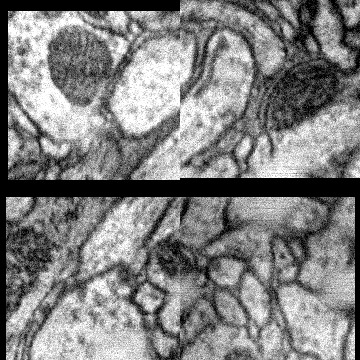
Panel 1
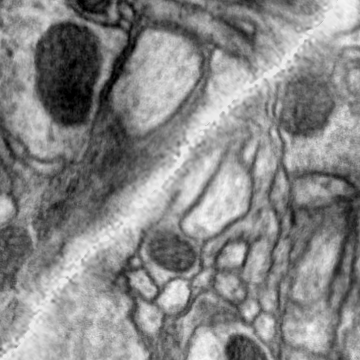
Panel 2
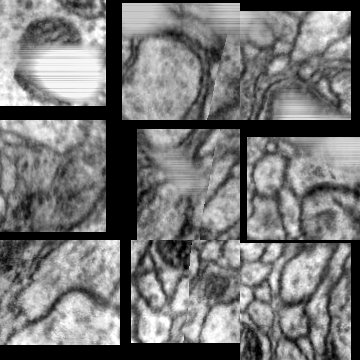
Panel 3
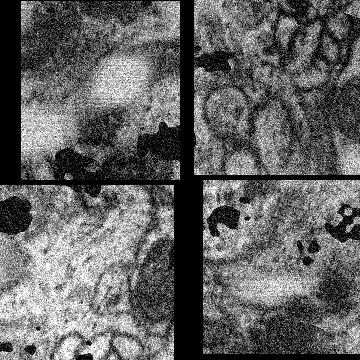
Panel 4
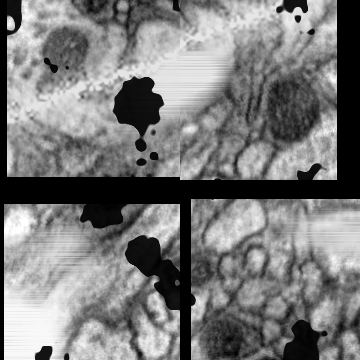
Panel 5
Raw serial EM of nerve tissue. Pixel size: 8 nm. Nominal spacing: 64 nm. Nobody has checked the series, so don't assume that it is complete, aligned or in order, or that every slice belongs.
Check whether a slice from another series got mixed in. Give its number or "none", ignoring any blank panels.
4

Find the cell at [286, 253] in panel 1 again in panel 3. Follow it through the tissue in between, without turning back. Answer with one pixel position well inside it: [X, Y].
[275, 249]

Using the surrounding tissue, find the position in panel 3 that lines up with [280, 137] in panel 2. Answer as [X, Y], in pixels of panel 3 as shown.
[280, 151]

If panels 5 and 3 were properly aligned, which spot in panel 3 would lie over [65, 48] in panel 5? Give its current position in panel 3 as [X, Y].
[47, 39]

